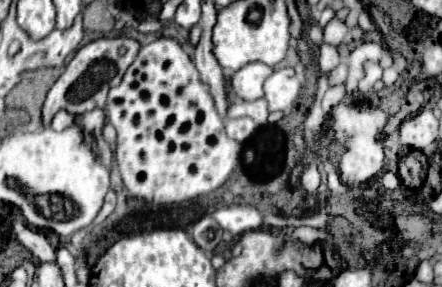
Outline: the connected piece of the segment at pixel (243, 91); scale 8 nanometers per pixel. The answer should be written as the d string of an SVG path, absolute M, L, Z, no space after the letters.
M252 62L240 68L232 76L232 90L242 98L242 100L258 100L264 96L262 84L264 80L274 72L274 68L262 64L262 62Z

